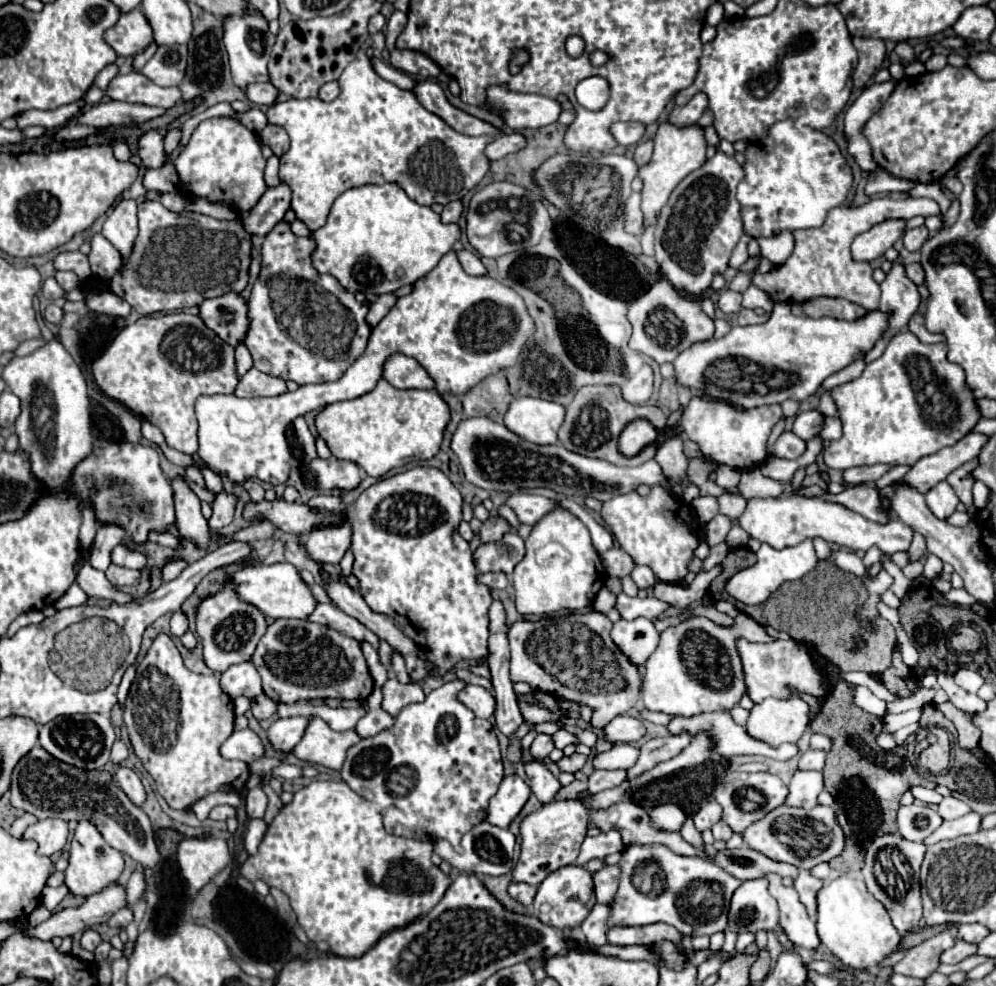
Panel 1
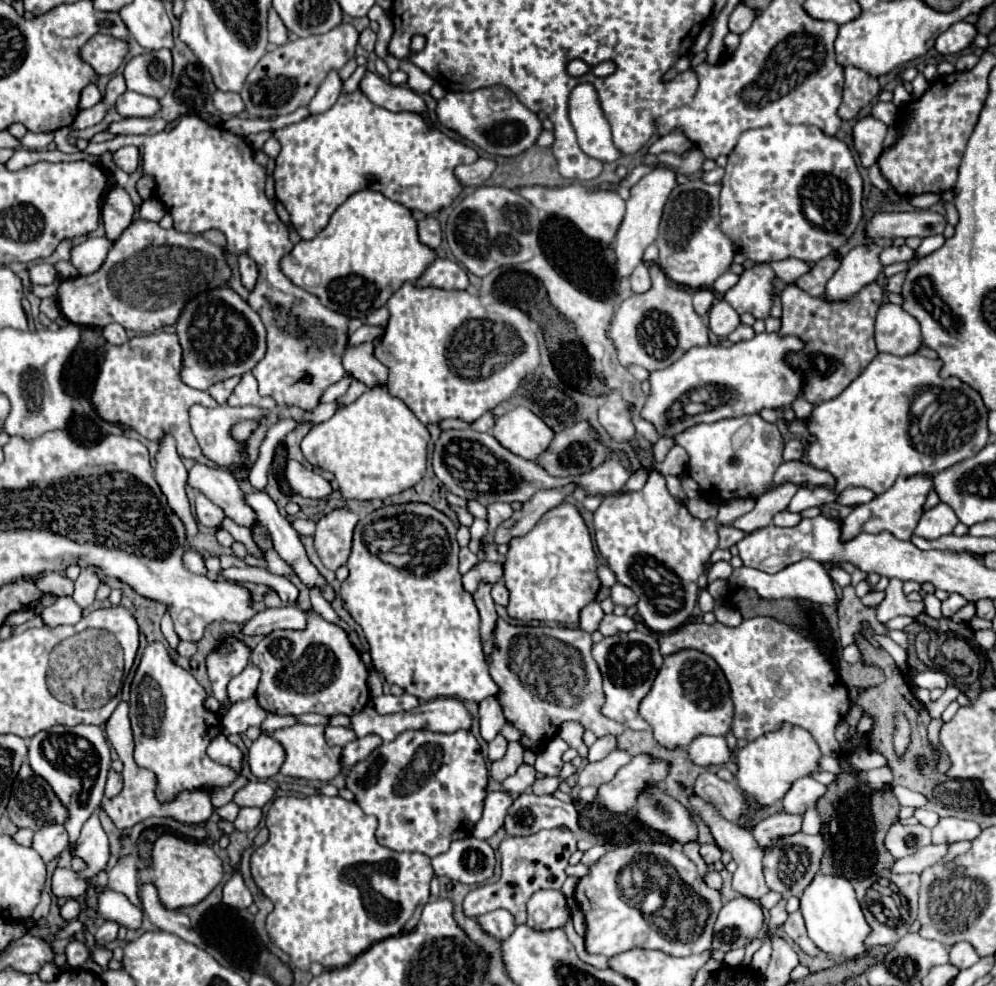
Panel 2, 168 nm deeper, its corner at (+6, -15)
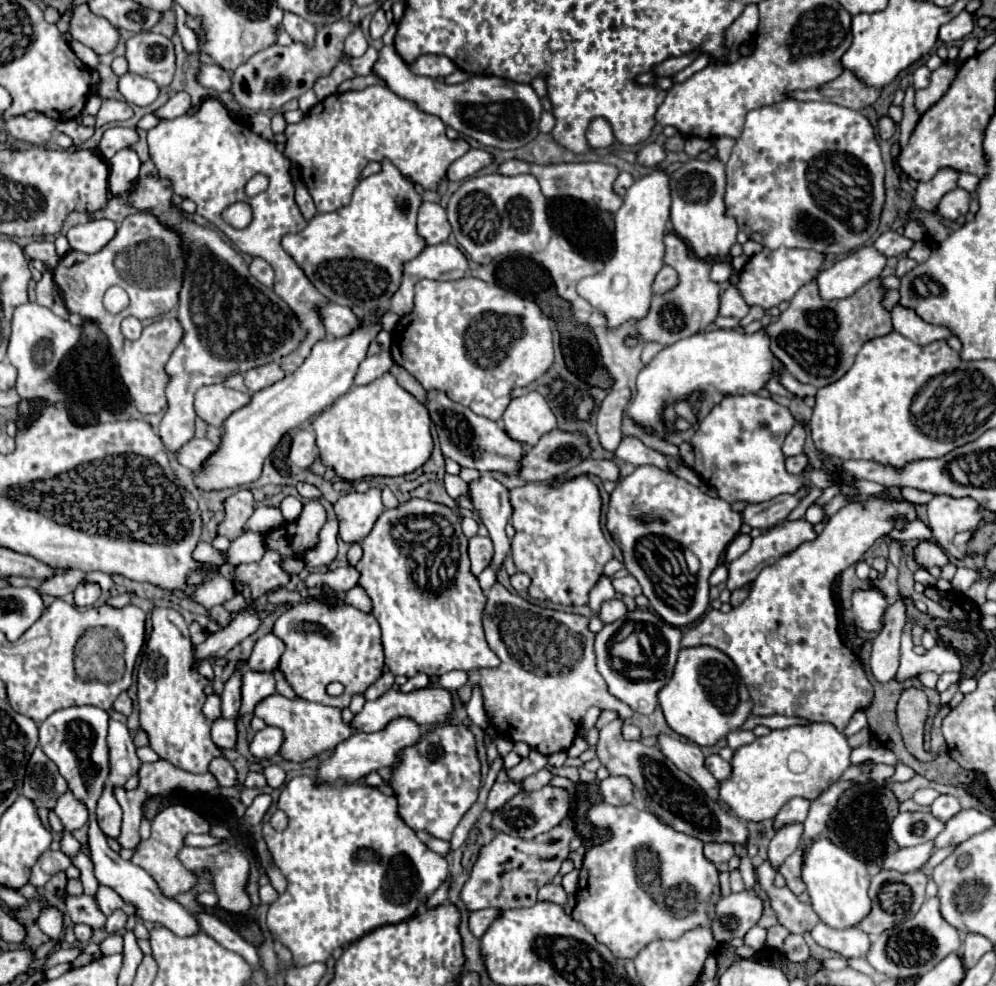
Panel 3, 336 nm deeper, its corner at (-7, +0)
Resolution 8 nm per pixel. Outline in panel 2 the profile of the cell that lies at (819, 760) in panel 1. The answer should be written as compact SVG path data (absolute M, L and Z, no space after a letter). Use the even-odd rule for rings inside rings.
M805 776L795 780L795 784L789 788L789 792L783 798L783 810L791 814L801 814L809 806L815 806L819 796L823 796L825 786L819 784L817 780Z

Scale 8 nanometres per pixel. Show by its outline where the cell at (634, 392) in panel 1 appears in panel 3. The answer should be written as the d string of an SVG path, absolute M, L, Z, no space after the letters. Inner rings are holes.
M630 389L610 391L598 411L598 437L602 449L616 449L620 445L620 423L630 401Z

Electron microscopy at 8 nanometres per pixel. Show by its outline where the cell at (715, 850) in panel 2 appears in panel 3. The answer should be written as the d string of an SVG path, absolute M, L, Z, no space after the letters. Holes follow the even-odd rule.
M708 843L708 845L704 845L704 855L714 865L728 863L730 857L734 855L734 847L728 843Z

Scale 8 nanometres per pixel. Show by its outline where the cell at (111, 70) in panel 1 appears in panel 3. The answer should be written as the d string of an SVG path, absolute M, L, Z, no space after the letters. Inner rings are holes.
M72 41L70 47L72 47L72 51L78 55L78 59L80 59L84 65L88 65L90 69L98 67L98 55L96 55L92 49L88 49L86 45L80 45L78 41Z

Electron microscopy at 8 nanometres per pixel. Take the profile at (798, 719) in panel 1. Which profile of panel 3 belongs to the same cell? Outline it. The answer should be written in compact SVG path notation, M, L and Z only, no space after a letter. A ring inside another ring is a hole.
M812 723L810 727L794 725L772 731L766 737L756 737L752 743L734 751L730 761L732 775L718 783L720 801L742 821L760 823L774 819L790 799L804 797L814 801L838 783L850 767L850 751L852 747L846 737L828 723Z

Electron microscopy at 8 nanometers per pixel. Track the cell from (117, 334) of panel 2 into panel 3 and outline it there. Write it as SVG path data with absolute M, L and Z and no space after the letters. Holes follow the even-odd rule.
M126 317L122 321L122 335L126 339L138 339L142 333L142 323L136 317Z

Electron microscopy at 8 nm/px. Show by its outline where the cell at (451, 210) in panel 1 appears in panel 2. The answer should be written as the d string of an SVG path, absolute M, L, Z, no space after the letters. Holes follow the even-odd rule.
M427 216L425 220L419 222L419 236L421 236L421 242L431 246L431 248L437 248L441 244L441 224L437 218L433 216Z

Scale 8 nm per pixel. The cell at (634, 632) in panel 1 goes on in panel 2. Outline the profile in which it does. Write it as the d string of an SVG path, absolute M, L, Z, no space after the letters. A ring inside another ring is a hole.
M637 630L611 636L611 638L603 638L599 644L593 646L593 656L603 672L603 690L607 696L607 702L601 712L607 718L617 720L631 730L649 730L649 724L639 716L637 708L641 700L645 698L645 694L651 690L653 678L657 676L657 670L663 664L657 638L651 634L637 632Z

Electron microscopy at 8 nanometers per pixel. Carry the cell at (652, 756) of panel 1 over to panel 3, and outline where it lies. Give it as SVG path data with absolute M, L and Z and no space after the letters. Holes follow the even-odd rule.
M606 777L604 781L600 781L600 791L606 803L610 805L626 805L632 803L632 783L628 781L628 777Z

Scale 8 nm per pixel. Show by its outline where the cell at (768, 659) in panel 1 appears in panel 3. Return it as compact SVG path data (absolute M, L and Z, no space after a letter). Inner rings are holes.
M874 497L874 499L860 501L860 503L848 503L848 505L842 507L836 515L832 515L832 517L828 519L828 525L824 527L822 533L818 533L818 537L816 537L814 541L802 543L796 551L792 551L792 553L780 557L776 563L764 567L764 569L760 571L760 575L756 577L756 581L752 583L750 593L748 593L748 597L744 599L742 605L738 605L736 609L732 609L732 611L728 611L728 613L710 609L710 611L702 617L702 621L698 621L696 625L688 627L688 629L684 631L684 635L682 635L682 647L710 645L710 647L716 647L716 649L720 649L722 653L726 653L726 655L734 661L734 665L736 665L740 677L744 679L744 683L748 685L750 697L752 697L752 701L754 701L754 709L752 709L754 715L758 715L758 717L770 717L770 715L806 717L806 719L810 719L810 721L824 721L824 723L830 723L830 725L834 725L838 731L844 731L844 727L848 725L850 717L852 717L856 711L868 709L868 707L870 707L872 697L874 697L874 691L872 691L872 683L868 681L868 677L866 677L866 673L864 673L864 667L862 667L860 659L858 659L856 653L854 653L850 647L846 647L846 645L842 643L842 639L840 639L840 633L838 633L838 613L836 613L836 605L834 605L834 599L832 599L832 583L834 583L834 579L836 579L838 573L842 573L846 567L858 563L858 561L862 559L862 555L872 547L872 543L874 543L876 539L880 539L880 537L884 537L884 535L888 535L888 533L892 531L892 527L894 527L892 521L896 521L896 519L914 519L914 517L916 517L914 505L912 505L912 503L906 503L906 501L904 501L904 503L898 503L898 501L890 501L890 499L884 499L884 497Z

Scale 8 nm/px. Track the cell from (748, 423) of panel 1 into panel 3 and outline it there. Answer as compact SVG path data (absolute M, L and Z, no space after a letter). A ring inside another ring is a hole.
M752 393L728 395L708 413L690 439L696 457L694 467L716 489L718 497L728 503L762 503L780 493L796 493L804 479L784 469L784 455L780 453L780 445L792 427L792 413L776 401Z

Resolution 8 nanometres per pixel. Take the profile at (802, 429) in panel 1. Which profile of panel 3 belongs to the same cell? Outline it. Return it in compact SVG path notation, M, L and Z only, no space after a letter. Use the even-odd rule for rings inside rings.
M794 425L792 431L786 435L784 445L782 445L782 453L784 457L792 457L792 455L800 455L802 447L804 447L804 439L806 439L806 431L802 425Z

